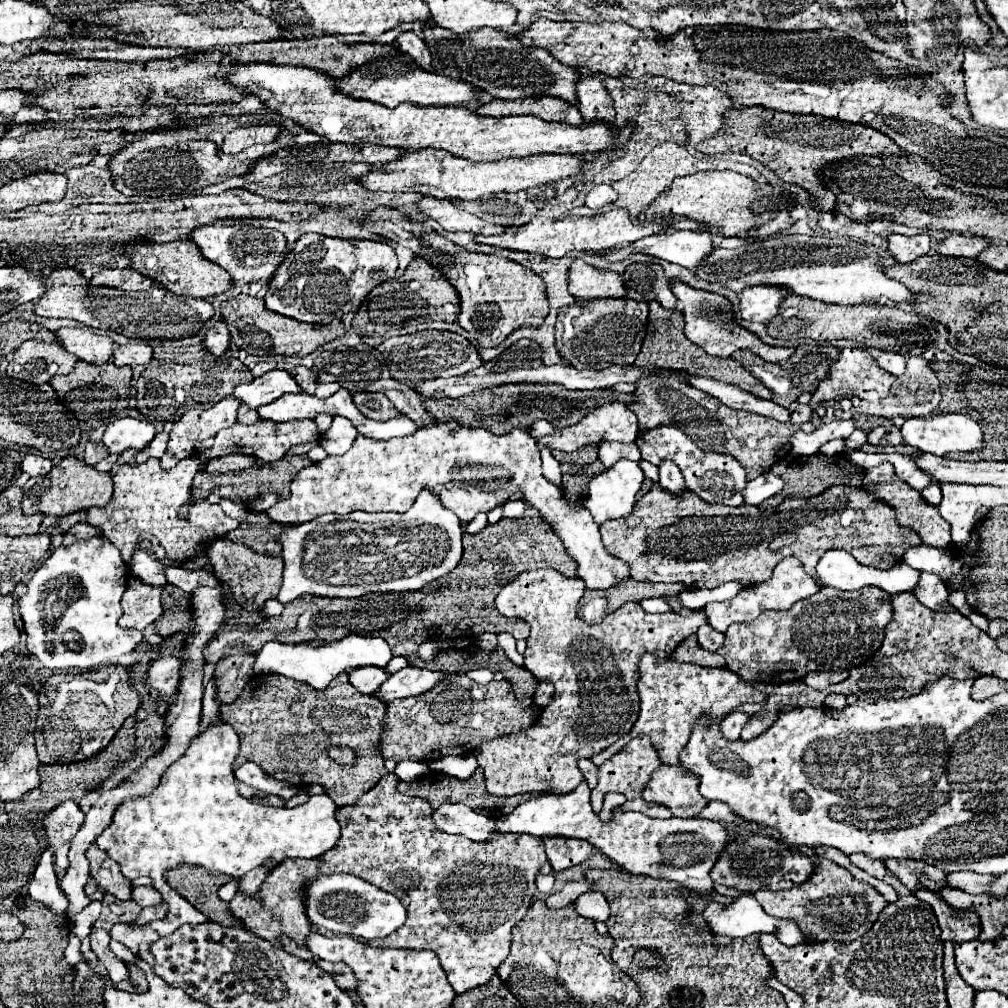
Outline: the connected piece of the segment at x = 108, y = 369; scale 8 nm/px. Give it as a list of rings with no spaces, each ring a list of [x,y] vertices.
[[[76,361],[74,371],[68,375],[58,375],[50,379],[50,385],[58,393],[60,401],[72,411],[72,413],[88,413],[88,415],[108,415],[112,411],[122,411],[128,407],[130,401],[130,381],[132,381],[132,369],[128,365],[116,367],[112,361],[104,365],[90,365],[84,361]]]

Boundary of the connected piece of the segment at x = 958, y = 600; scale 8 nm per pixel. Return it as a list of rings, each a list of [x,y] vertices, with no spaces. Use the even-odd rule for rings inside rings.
[[[948,589],[948,595],[950,595],[950,603],[956,605],[956,609],[962,613],[962,615],[968,615],[972,609],[970,605],[966,605],[966,593],[962,593],[962,589]]]

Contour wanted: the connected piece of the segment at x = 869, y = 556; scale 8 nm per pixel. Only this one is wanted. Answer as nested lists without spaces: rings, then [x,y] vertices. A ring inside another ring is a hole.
[[[654,483],[652,489],[642,499],[636,501],[634,511],[628,517],[606,521],[600,527],[600,533],[602,533],[604,549],[612,553],[614,557],[620,557],[622,561],[626,561],[630,565],[630,577],[634,577],[636,581],[666,581],[666,583],[682,581],[686,583],[686,587],[708,587],[708,589],[734,581],[734,579],[742,581],[744,585],[762,583],[770,579],[776,563],[790,555],[798,557],[806,573],[818,579],[814,567],[828,549],[844,549],[852,553],[864,565],[888,569],[896,565],[898,561],[902,561],[902,553],[908,547],[920,545],[918,533],[914,533],[912,529],[906,529],[904,525],[898,525],[894,517],[894,509],[886,505],[886,501],[882,503],[876,497],[870,497],[870,493],[866,493],[862,487],[856,489],[850,485],[834,485],[826,489],[824,493],[808,497],[808,499],[790,497],[782,505],[770,511],[760,509],[760,507],[752,507],[750,511],[746,511],[742,507],[738,509],[738,507],[704,503],[700,497],[690,493],[690,489],[686,489],[682,497],[674,497],[672,493],[666,493],[666,489],[662,489],[660,483]],[[788,531],[796,533],[798,539],[792,545],[786,545],[778,551],[770,551],[768,543]]]

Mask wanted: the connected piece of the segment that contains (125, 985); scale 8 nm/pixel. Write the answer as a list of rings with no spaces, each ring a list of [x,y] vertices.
[[[128,965],[129,979],[116,985],[119,990],[143,993],[148,990],[148,981],[144,977],[144,971],[138,965]]]

